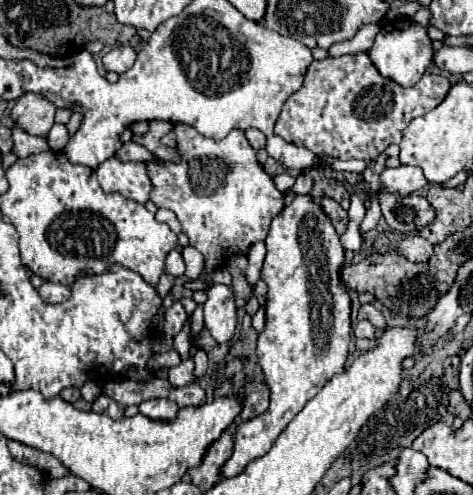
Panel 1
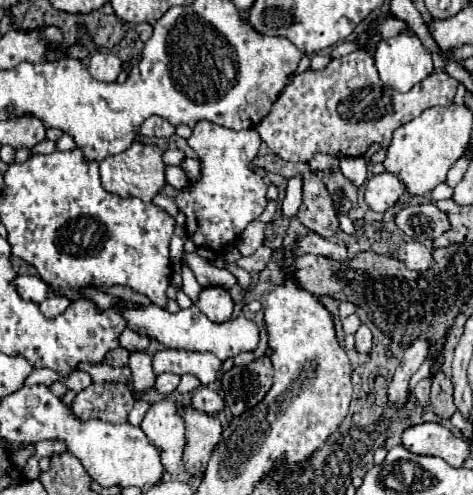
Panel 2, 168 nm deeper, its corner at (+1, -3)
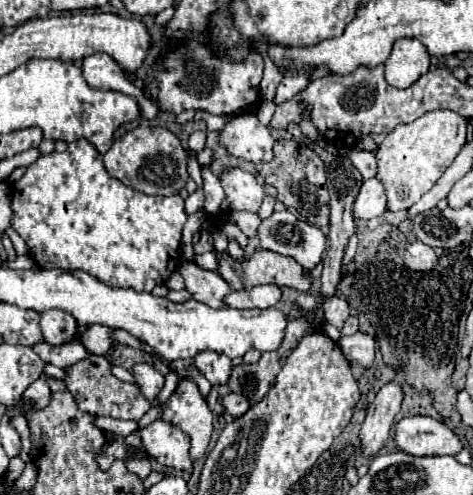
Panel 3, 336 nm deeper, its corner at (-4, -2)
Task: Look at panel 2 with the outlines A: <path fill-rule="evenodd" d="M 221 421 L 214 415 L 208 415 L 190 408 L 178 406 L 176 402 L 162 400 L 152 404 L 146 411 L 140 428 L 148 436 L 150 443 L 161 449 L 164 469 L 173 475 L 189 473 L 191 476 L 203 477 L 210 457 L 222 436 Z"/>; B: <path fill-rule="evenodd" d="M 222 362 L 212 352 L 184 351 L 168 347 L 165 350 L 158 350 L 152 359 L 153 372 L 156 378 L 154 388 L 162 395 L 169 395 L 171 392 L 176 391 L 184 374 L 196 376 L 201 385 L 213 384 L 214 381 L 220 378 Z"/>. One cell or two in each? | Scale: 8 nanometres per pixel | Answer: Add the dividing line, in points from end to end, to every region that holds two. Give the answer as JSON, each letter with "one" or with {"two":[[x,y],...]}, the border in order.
{"A":{"two":[[179,406],[179,413],[184,423],[185,439],[182,465],[186,471]]},"B":{"two":[[155,375],[171,372],[181,376]]}}

